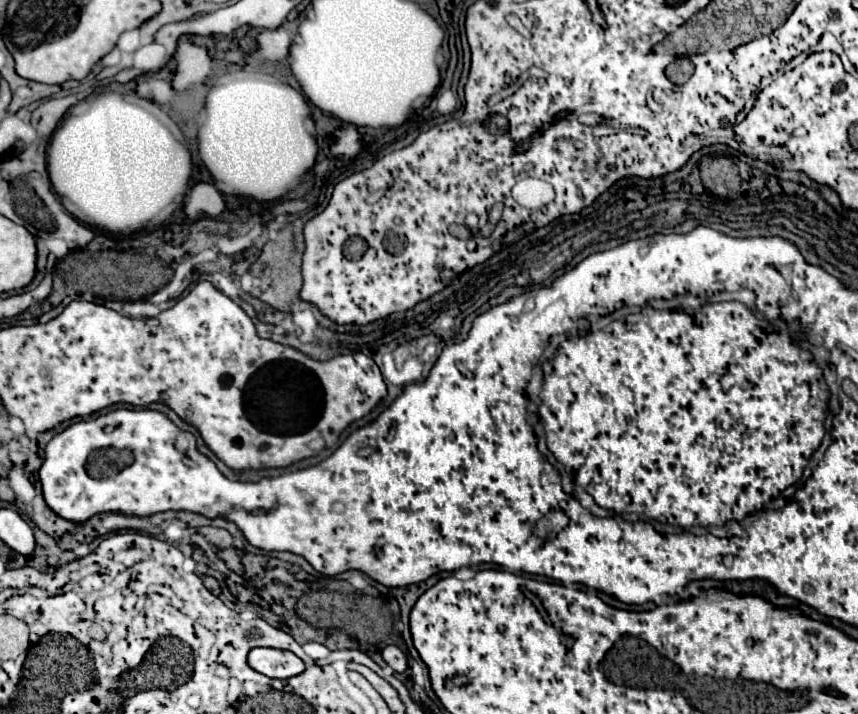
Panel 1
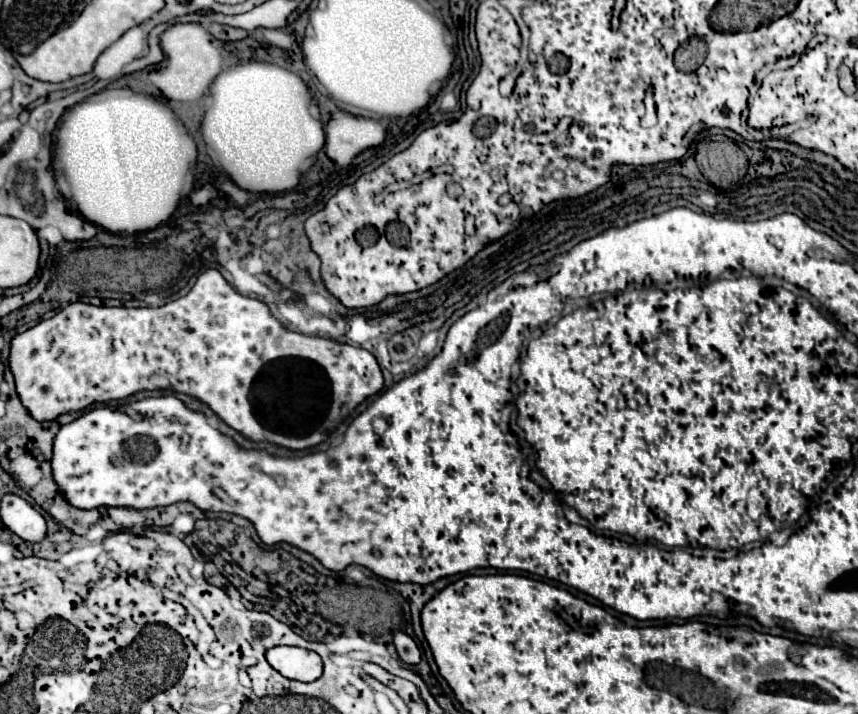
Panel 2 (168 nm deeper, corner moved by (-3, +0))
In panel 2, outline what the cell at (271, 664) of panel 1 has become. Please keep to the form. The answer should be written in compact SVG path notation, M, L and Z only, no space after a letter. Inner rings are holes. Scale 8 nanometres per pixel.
M276 646L266 652L268 664L284 678L314 682L322 674L322 660L316 652L296 646Z

